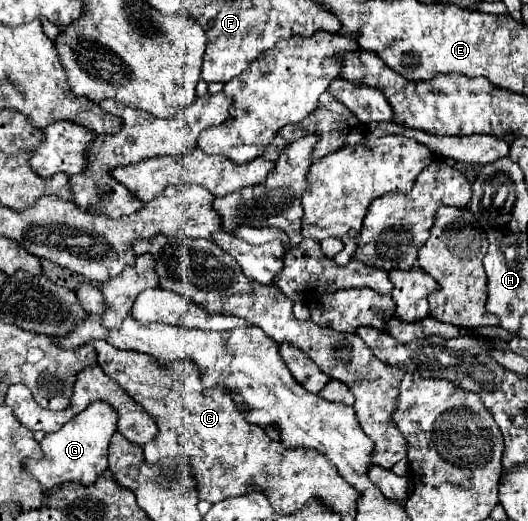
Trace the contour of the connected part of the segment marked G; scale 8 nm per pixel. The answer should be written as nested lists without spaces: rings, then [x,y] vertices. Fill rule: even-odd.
[[[108,402],[90,404],[60,430],[44,436],[40,448],[46,456],[42,460],[26,460],[26,470],[36,476],[44,492],[70,480],[80,484],[92,484],[108,468],[108,442],[116,432],[116,424],[118,414],[114,412],[114,408],[110,408]]]

